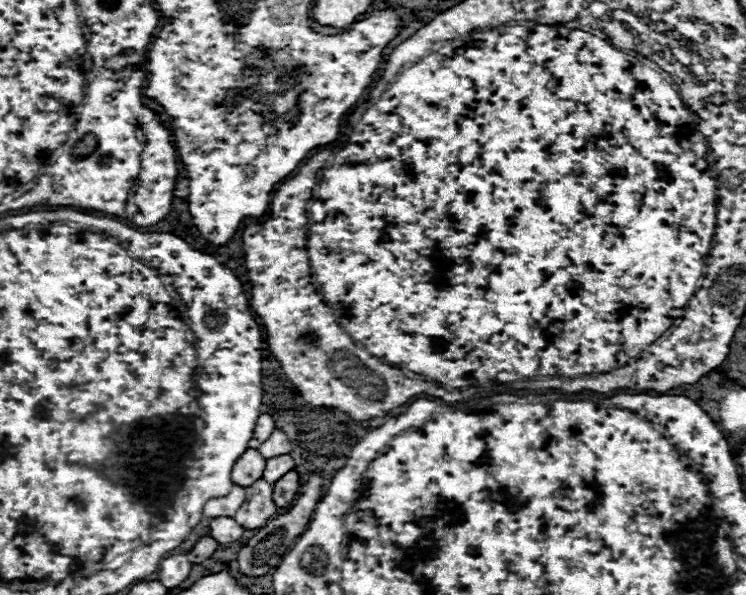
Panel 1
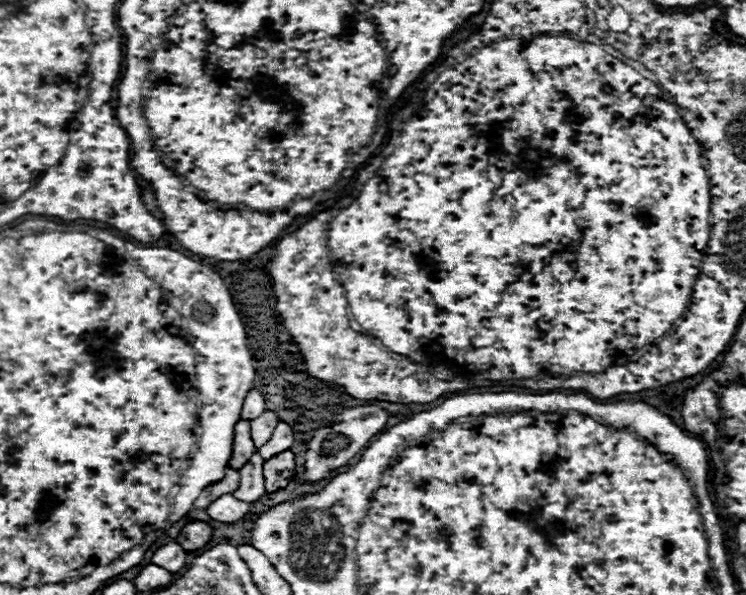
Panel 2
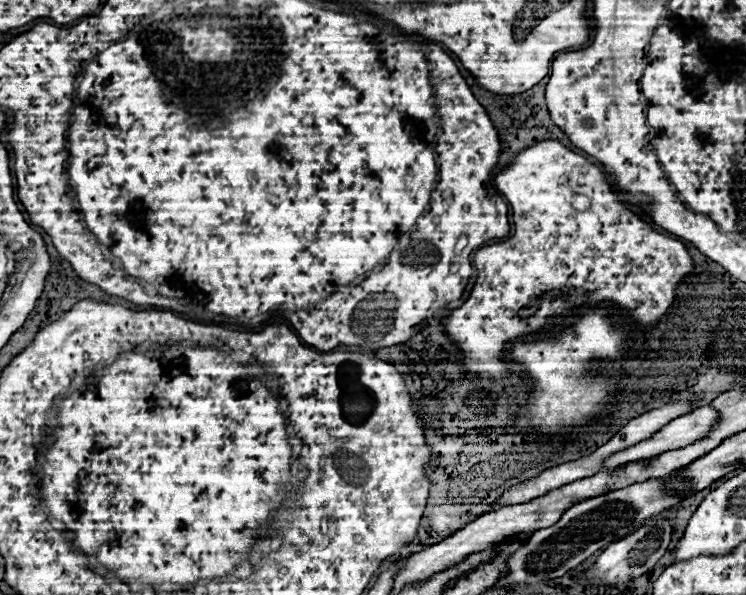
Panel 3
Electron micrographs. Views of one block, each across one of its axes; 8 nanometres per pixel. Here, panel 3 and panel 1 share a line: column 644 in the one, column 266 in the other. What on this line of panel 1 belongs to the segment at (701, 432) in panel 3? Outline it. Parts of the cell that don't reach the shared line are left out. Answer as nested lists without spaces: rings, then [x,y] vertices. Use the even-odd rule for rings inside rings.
[[[274,430],[272,432],[272,438],[268,438],[268,442],[264,442],[264,446],[258,448],[258,452],[268,460],[268,458],[274,458],[274,456],[280,456],[280,454],[290,454],[292,450],[292,442],[286,438],[286,434],[282,430]]]

